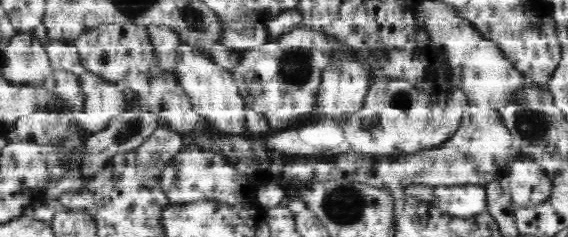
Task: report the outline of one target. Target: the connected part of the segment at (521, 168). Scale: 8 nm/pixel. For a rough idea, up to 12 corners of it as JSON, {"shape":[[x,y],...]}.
{"shape":[[516,159],[508,173],[514,207],[538,207],[552,195],[540,165]]}

